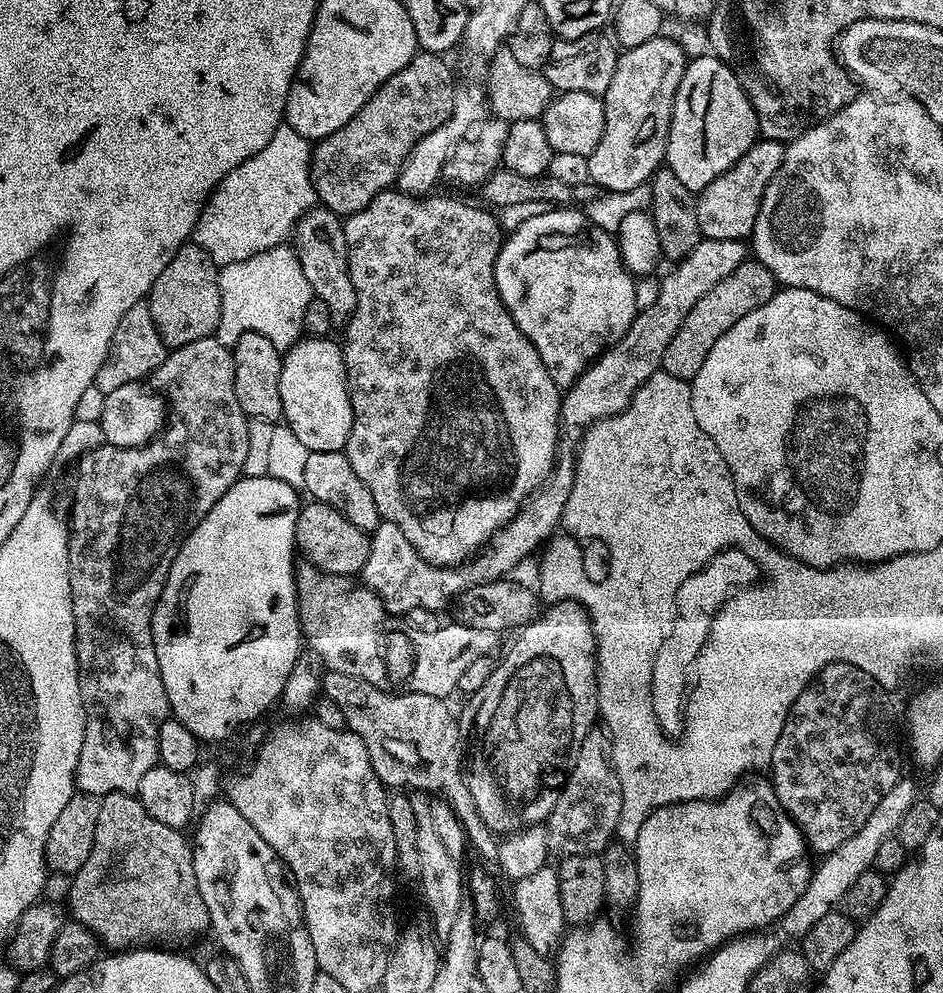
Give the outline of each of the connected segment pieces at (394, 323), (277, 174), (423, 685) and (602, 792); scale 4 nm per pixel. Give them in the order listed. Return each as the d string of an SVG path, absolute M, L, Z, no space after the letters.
M385 190L377 194L365 208L351 213L344 220L350 282L354 282L356 295L356 309L343 329L345 332L342 339L344 369L348 375L348 397L352 403L352 429L346 455L350 466L354 466L354 474L366 482L366 490L370 490L374 498L374 506L378 506L381 521L392 520L394 526L406 534L406 542L410 542L410 546L414 546L414 550L418 550L426 562L459 566L477 555L496 532L516 518L524 501L544 485L555 468L562 390L554 378L550 378L550 370L542 366L538 350L534 350L522 330L518 330L514 318L496 293L494 262L502 243L499 219L479 203L467 204L452 196L434 195L428 194L421 198L399 190Z
M287 122L281 124L278 130L274 130L274 138L270 138L270 142L266 142L258 154L222 178L200 211L194 243L204 248L218 266L242 262L246 258L254 258L254 254L281 247L287 241L284 239L287 236L289 239L295 233L298 221L317 203L316 188L312 184L312 154L309 141L303 140Z
M459 622L453 623L452 636L422 636L422 634L412 635L412 648L416 662L412 664L412 676L408 682L408 668L398 676L392 678L388 672L390 684L394 684L394 692L413 692L414 694L430 694L448 698L451 692L458 689L458 678L466 671L466 666L478 658L486 658L495 653L495 648L499 646L501 637L494 630L472 629L468 625Z
M593 726L582 738L578 758L568 772L568 780L560 790L554 810L547 818L548 846L553 853L566 856L594 856L603 853L616 836L622 810L622 786L612 768L608 737Z

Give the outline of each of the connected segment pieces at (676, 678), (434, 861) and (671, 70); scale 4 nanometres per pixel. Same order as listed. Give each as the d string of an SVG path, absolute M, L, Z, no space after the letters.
M723 548L710 558L710 562L706 562L697 572L690 574L690 578L686 578L682 586L678 586L676 617L670 626L670 634L666 634L666 642L662 642L662 646L658 646L658 654L654 654L652 671L654 718L660 723L660 728L665 734L673 734L672 732L676 734L681 731L685 701L689 698L690 673L700 656L703 644L708 640L715 616L737 589L755 584L757 580L757 566L742 549Z
M412 792L410 799L414 806L414 818L418 818L418 883L424 891L424 902L432 915L431 927L435 935L447 938L454 927L454 918L458 918L458 910L466 896L464 880L460 878L461 865L442 847L438 833L434 830L434 821L430 818L433 801L423 792Z
M668 34L650 38L642 46L623 49L617 55L614 78L604 91L604 125L598 146L589 154L590 181L604 192L632 192L645 187L656 169L665 163L674 94L686 70L689 57Z

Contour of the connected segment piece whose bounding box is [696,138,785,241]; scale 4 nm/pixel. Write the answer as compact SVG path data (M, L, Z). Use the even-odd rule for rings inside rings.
M757 139L756 144L750 146L750 150L746 150L746 154L742 154L742 158L738 158L738 162L730 166L730 170L726 170L726 174L714 178L710 186L706 186L699 192L696 196L696 213L700 235L703 239L722 238L723 240L747 241L751 237L754 222L758 218L758 210L762 206L762 194L766 194L766 186L770 186L770 178L774 178L774 174L778 174L778 166L782 166L784 149L785 145L779 140Z

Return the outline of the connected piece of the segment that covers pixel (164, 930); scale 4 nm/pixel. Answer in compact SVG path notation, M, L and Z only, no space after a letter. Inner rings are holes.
M111 792L108 796L100 800L100 813L98 814L98 830L94 830L94 846L90 850L90 858L86 858L82 870L72 877L69 896L66 907L72 911L71 919L75 923L86 926L95 934L101 945L110 947L112 950L124 950L137 942L160 942L156 940L188 940L191 936L196 936L199 932L207 933L212 927L210 914L206 910L206 902L202 902L202 894L198 890L198 878L194 878L194 862L192 861L192 844L184 837L185 833L178 828L171 828L158 818L150 818L150 813L146 811L146 806L142 806L139 796L130 792Z

